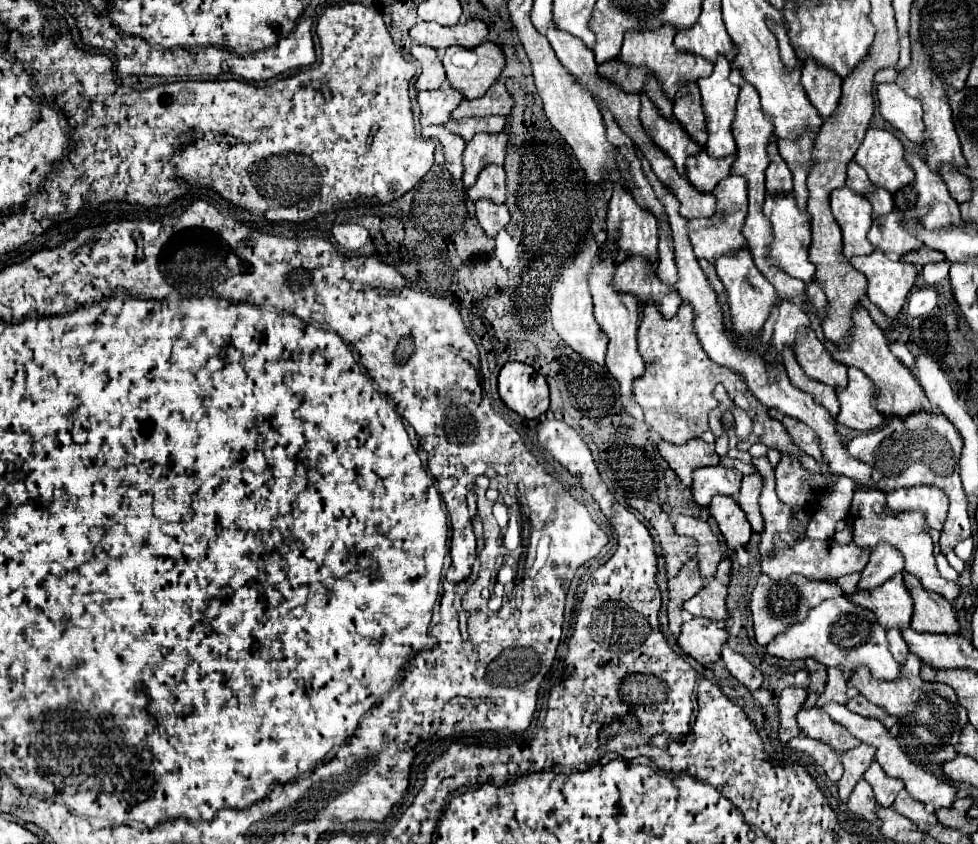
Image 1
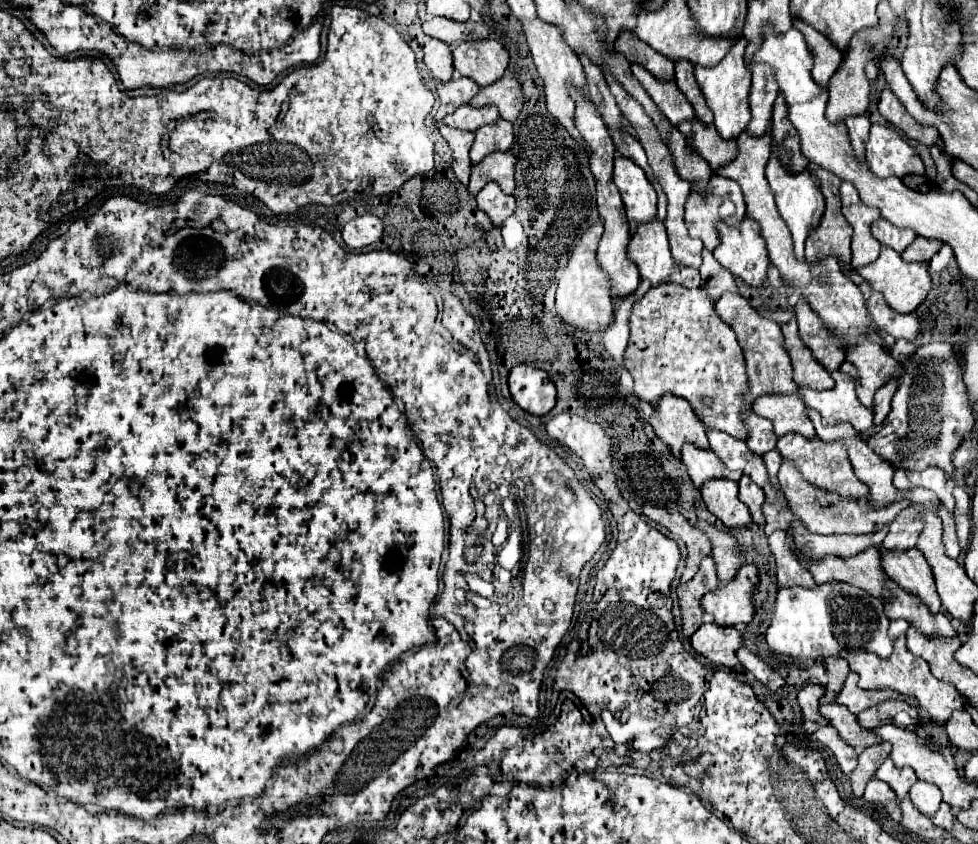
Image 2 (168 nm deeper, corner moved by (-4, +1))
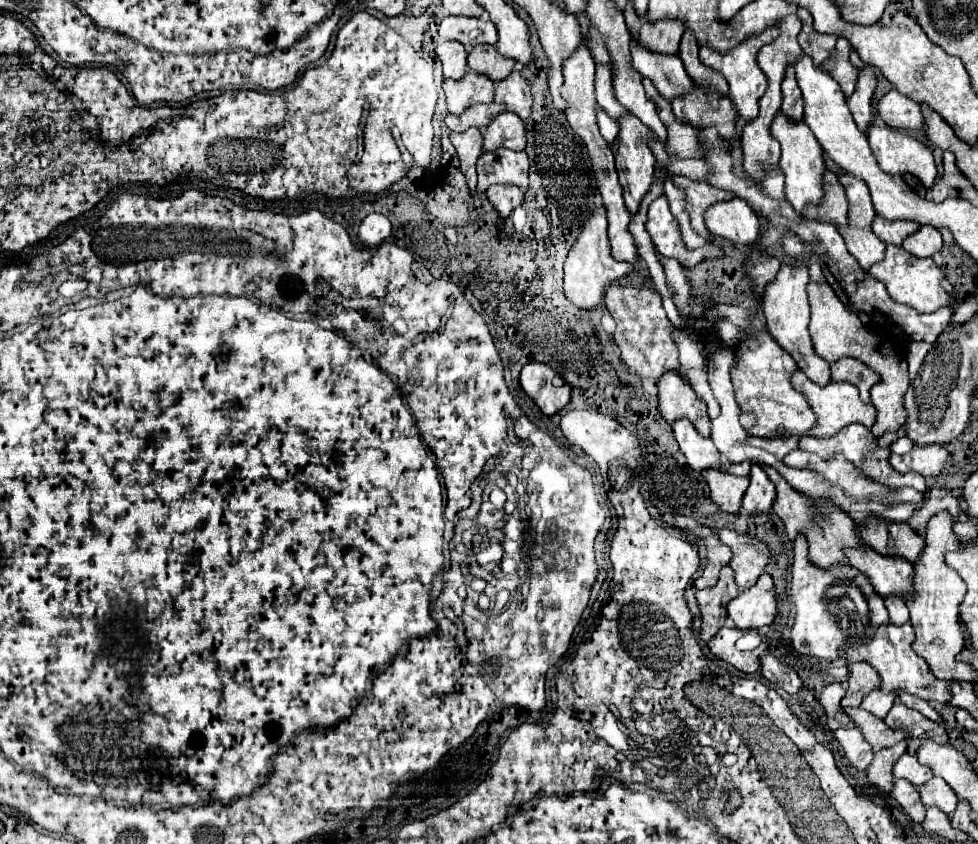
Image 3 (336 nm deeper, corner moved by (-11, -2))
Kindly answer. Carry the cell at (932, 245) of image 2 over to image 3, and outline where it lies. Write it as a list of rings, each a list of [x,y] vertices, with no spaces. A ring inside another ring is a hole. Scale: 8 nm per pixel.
[[[931,225],[919,227],[917,233],[913,233],[903,241],[903,249],[915,257],[931,257],[933,253],[941,251],[941,247],[943,247],[941,233]]]

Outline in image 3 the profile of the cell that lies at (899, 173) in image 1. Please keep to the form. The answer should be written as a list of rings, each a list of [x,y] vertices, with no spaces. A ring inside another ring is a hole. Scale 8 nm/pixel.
[[[871,125],[867,131],[871,151],[885,173],[915,175],[925,187],[931,187],[937,177],[937,167],[931,149],[907,133],[885,125]]]

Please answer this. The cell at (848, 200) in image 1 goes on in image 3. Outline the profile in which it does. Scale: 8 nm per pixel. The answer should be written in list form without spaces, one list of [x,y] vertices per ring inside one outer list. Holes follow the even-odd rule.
[[[839,175],[839,183],[845,187],[849,201],[849,225],[841,229],[843,239],[847,243],[849,253],[859,261],[861,269],[869,271],[873,263],[885,257],[885,243],[871,229],[875,209],[871,203],[869,189],[865,181],[859,181],[851,175]]]

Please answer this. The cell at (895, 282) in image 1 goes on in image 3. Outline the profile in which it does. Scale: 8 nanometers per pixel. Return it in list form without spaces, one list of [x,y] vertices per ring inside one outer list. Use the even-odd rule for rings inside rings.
[[[887,245],[887,251],[885,251],[885,259],[875,263],[869,273],[883,281],[887,291],[891,293],[891,297],[897,301],[897,303],[903,303],[903,305],[909,305],[921,313],[931,313],[935,309],[941,309],[945,305],[951,305],[953,303],[953,297],[941,287],[941,281],[943,281],[943,271],[935,265],[935,261],[931,257],[925,257],[925,259],[919,259],[919,257],[913,257],[911,253],[907,253],[903,247],[897,247],[897,245]]]

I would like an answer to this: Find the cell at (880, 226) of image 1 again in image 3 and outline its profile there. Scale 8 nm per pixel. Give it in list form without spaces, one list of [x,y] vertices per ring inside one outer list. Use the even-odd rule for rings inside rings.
[[[875,215],[873,219],[873,231],[875,235],[885,241],[885,243],[893,243],[893,245],[901,245],[903,237],[909,237],[915,233],[915,229],[919,229],[919,225],[915,221],[887,221],[881,215]]]

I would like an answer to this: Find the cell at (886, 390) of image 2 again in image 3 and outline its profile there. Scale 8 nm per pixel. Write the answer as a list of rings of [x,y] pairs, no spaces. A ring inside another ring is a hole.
[[[809,281],[807,295],[809,295],[809,305],[811,305],[809,333],[811,333],[815,353],[829,363],[839,361],[839,357],[855,357],[855,359],[863,361],[865,365],[869,365],[871,369],[875,369],[881,377],[881,381],[873,386],[870,391],[871,403],[877,409],[877,421],[871,427],[871,433],[881,437],[889,431],[899,431],[905,425],[905,419],[907,419],[907,411],[905,411],[905,405],[903,405],[903,393],[909,387],[907,361],[905,361],[905,355],[903,355],[899,343],[895,341],[895,345],[893,345],[893,343],[885,341],[881,337],[879,337],[879,343],[877,343],[877,335],[867,331],[857,315],[847,313],[847,307],[837,297],[837,293],[831,285]]]

